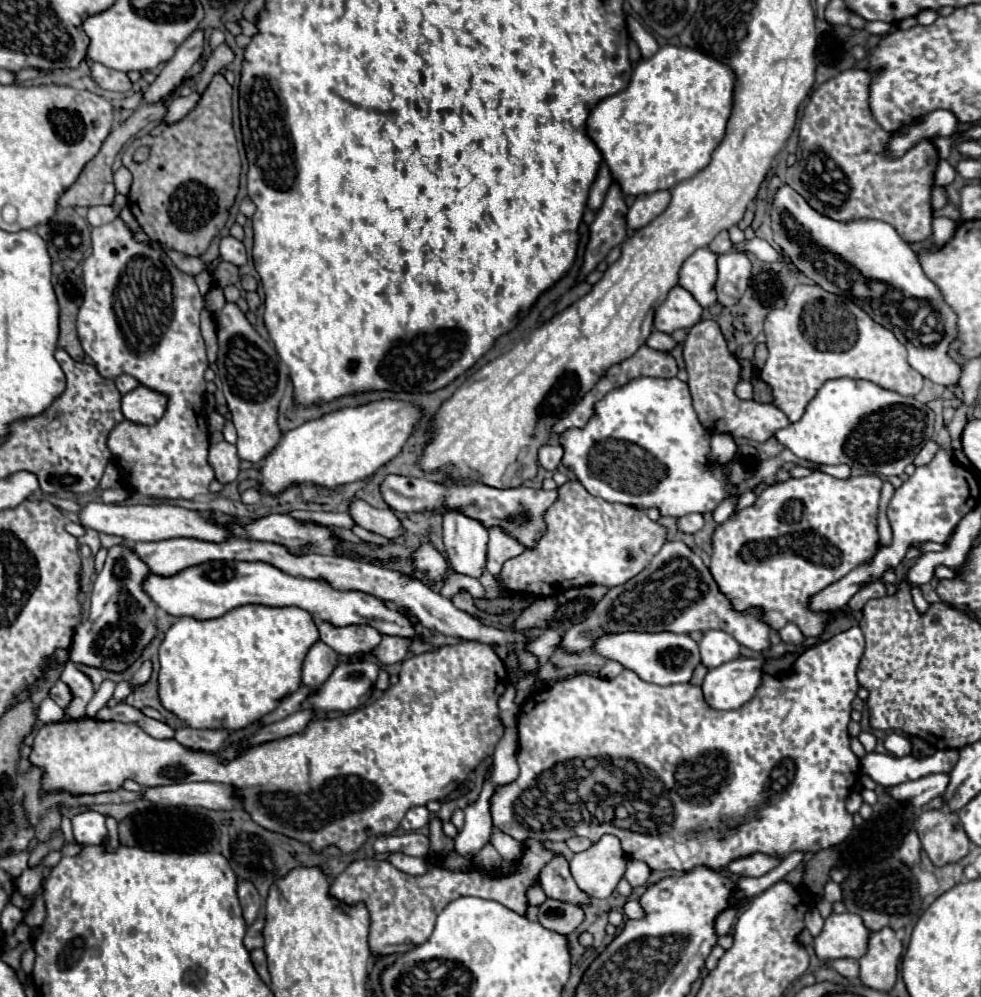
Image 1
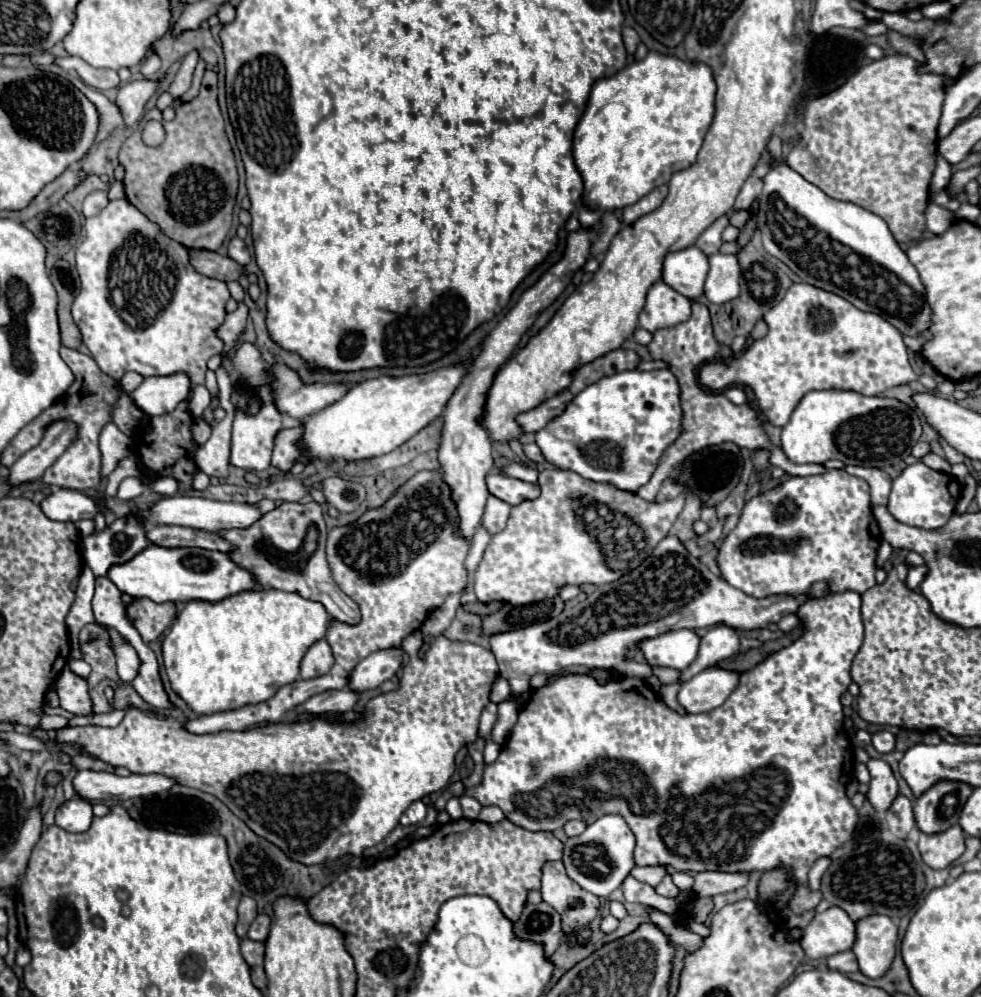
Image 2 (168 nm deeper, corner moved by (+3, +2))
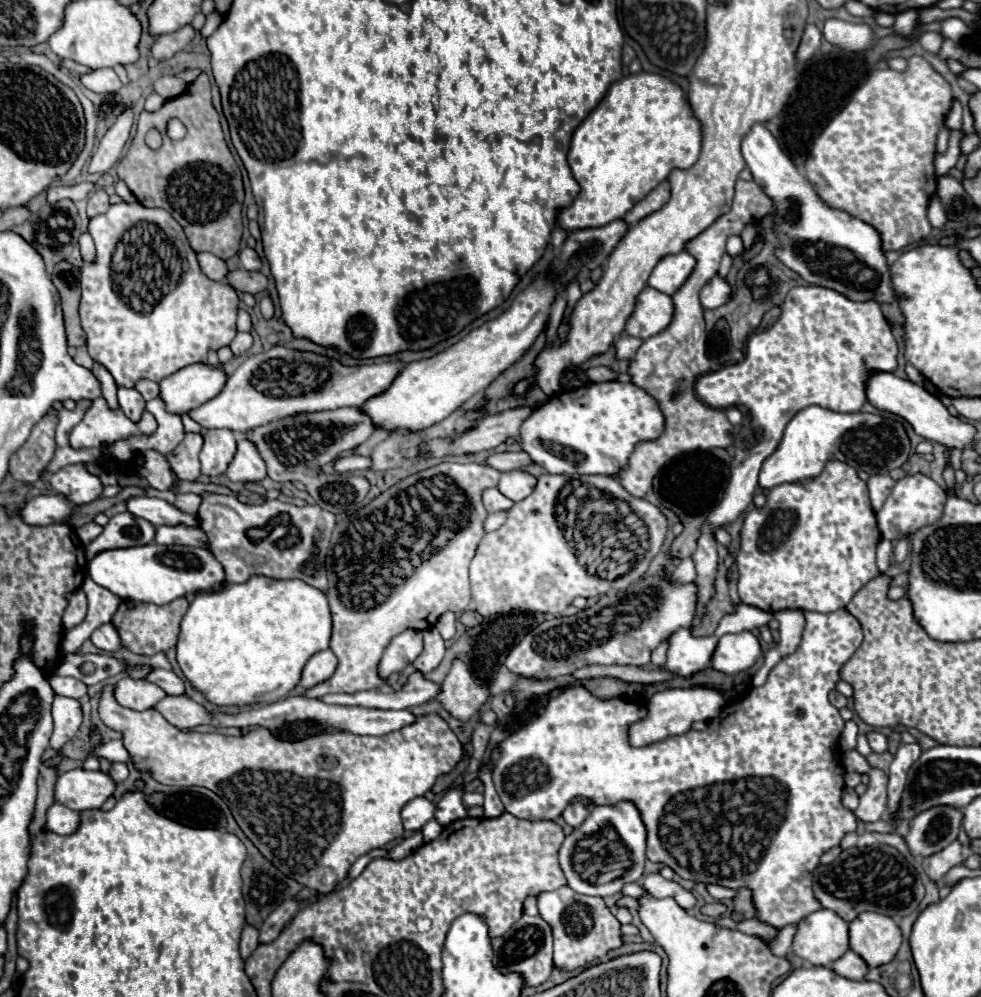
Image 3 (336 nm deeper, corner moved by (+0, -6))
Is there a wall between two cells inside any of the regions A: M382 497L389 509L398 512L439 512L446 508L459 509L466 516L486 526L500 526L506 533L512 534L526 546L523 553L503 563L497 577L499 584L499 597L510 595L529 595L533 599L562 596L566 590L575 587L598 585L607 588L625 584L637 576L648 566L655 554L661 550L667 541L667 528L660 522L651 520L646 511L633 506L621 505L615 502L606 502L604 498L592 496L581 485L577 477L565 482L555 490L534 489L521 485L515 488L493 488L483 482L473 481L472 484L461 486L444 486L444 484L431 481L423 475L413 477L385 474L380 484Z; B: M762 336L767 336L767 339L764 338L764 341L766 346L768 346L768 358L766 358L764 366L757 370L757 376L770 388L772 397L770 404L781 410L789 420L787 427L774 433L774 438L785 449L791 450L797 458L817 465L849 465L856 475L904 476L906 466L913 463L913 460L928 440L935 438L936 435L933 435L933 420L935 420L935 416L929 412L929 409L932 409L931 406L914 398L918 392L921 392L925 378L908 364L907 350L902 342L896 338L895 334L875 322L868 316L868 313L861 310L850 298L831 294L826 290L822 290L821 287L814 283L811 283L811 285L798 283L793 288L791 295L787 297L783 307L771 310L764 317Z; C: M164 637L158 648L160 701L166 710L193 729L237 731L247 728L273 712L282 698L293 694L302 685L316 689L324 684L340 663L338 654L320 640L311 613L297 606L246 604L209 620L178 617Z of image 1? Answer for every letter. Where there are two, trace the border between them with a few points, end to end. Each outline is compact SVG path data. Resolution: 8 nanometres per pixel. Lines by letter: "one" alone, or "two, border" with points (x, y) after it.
A: two, border (556, 489), (557, 495), (555, 500), (543, 514), (544, 532), (532, 546), (526, 547)
B: two, border (913, 397), (885, 389), (866, 379), (832, 378), (818, 388), (800, 418), (789, 423)
C: two, border (319, 640), (304, 655), (301, 665), (302, 684)

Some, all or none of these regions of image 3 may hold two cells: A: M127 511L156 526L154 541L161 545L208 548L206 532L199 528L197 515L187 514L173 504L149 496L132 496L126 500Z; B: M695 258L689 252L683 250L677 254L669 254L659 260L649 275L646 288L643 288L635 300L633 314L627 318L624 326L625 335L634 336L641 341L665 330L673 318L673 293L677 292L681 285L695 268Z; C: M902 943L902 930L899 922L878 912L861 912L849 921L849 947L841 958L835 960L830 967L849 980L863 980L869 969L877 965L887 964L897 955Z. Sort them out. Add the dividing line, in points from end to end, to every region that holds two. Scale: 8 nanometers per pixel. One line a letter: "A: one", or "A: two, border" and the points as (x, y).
A: two, border (198, 526), (175, 523), (161, 524), (156, 527)
B: two, border (648, 285), (660, 291), (671, 296)
C: two, border (850, 950), (852, 949), (869, 968)

